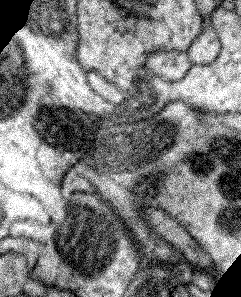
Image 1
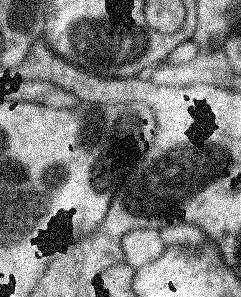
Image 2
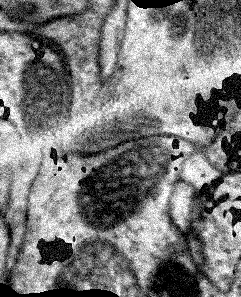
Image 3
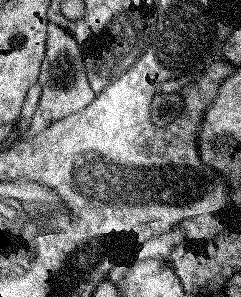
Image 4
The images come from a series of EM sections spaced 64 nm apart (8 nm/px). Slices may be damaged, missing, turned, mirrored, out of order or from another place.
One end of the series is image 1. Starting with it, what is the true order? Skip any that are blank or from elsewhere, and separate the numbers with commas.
1, 2, 3, 4

